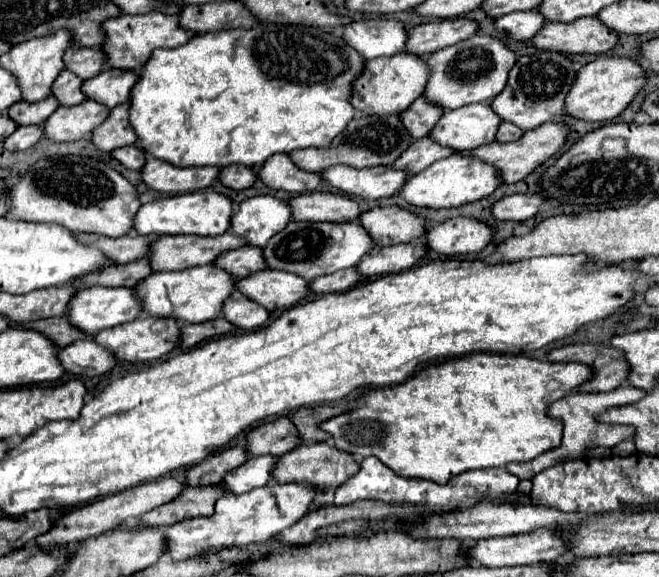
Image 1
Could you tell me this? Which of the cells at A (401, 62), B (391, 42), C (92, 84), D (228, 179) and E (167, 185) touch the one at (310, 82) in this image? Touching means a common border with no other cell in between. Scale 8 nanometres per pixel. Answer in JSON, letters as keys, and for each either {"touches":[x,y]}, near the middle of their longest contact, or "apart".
{"A":{"touches":[350,89]},"B":{"touches":[352,48]},"C":{"touches":[132,87]},"D":{"touches":[238,164]},"E":{"touches":[181,167]}}

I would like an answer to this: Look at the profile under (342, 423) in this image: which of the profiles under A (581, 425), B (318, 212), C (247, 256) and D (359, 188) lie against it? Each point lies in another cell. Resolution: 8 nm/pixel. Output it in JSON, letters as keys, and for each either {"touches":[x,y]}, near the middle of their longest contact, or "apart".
{"A":{"touches":[560,437]},"B":"apart","C":"apart","D":"apart"}

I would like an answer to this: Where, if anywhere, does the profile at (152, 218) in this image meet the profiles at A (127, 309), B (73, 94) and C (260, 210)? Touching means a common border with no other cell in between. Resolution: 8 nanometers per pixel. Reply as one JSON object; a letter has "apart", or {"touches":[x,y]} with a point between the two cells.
{"A":"apart","B":"apart","C":{"touches":[230,218]}}

